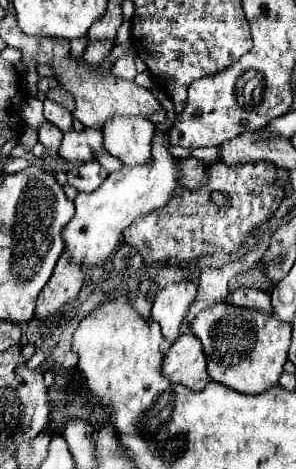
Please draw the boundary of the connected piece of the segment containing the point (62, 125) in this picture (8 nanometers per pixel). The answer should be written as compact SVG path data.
M44 106L44 116L48 122L58 126L62 132L72 128L72 114L68 110L48 110L48 106Z

